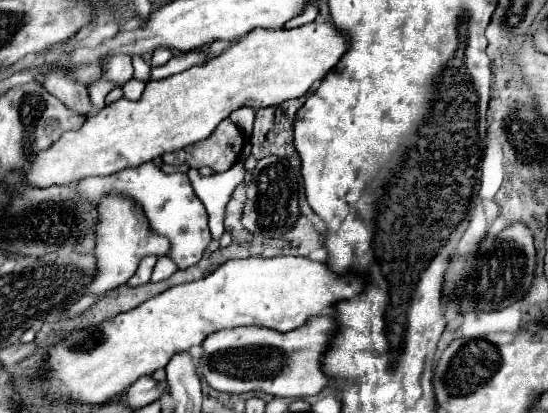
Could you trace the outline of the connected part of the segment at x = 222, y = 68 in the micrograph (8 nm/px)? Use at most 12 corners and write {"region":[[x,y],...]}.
{"region":[[313,21],[253,29],[123,97],[21,169],[69,185],[303,97],[349,49]]}

